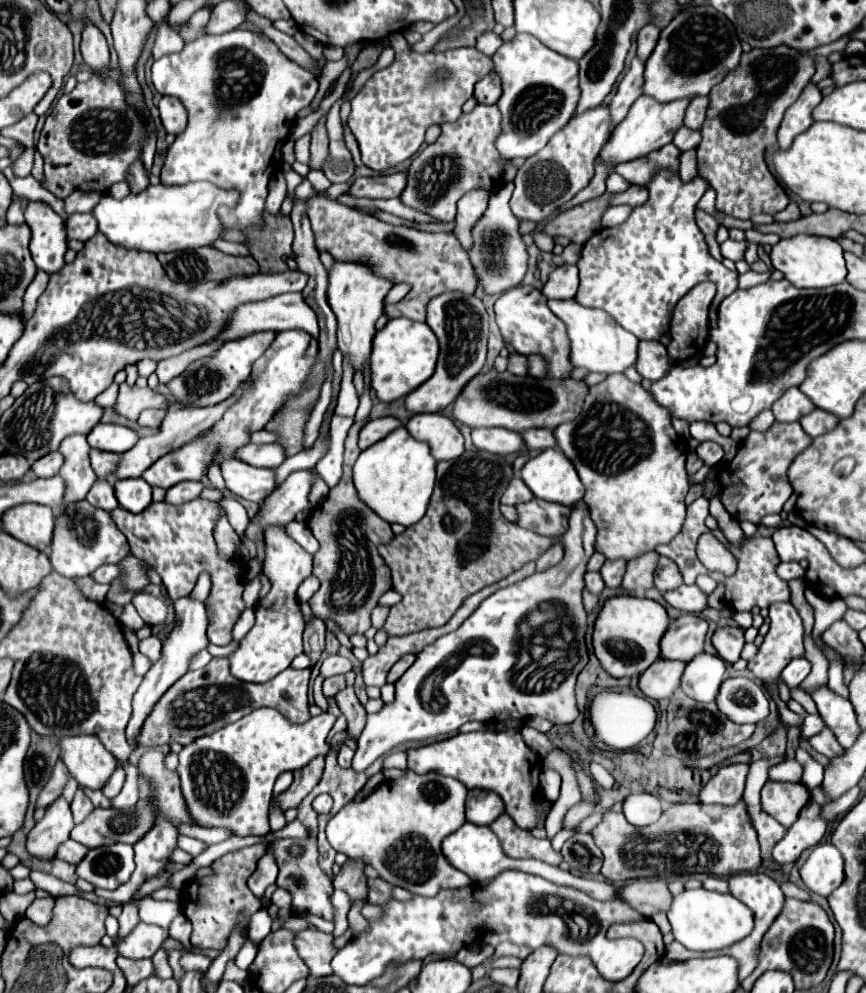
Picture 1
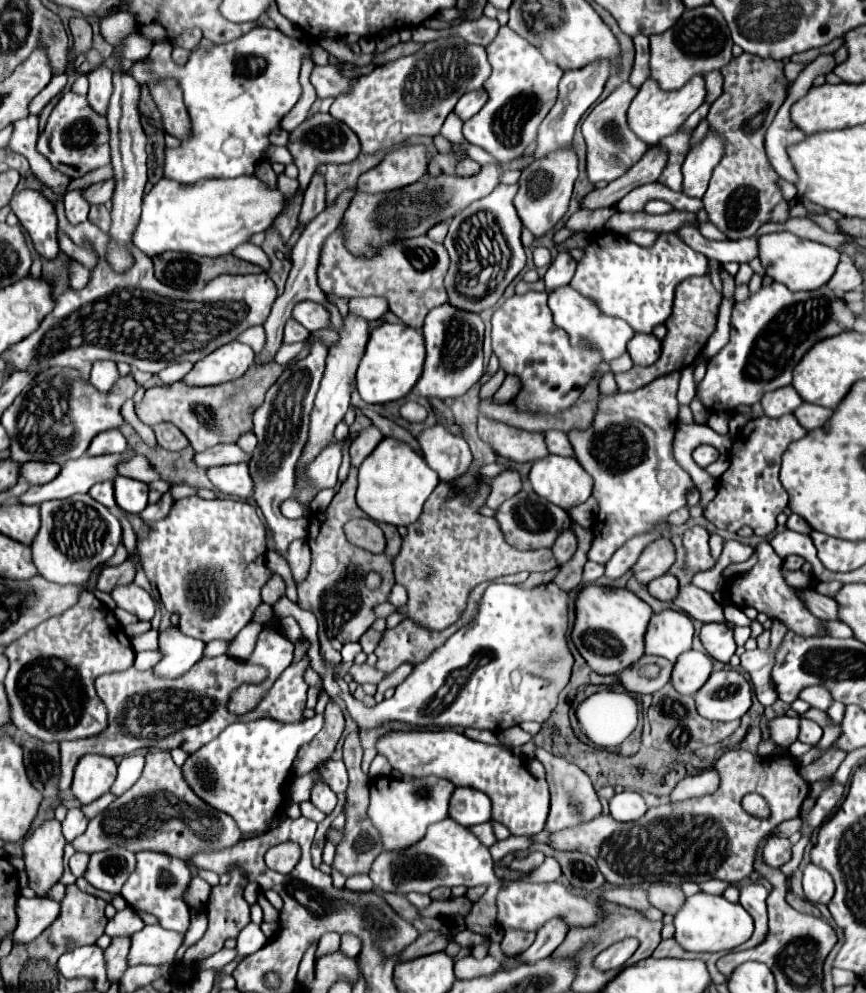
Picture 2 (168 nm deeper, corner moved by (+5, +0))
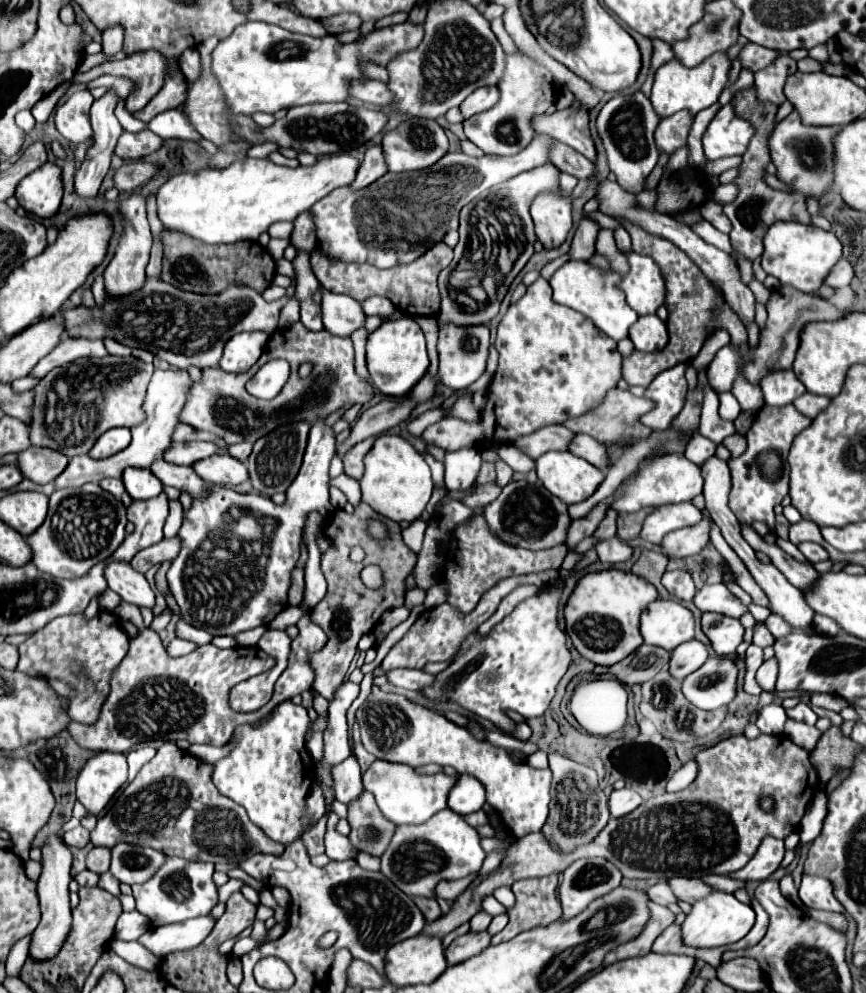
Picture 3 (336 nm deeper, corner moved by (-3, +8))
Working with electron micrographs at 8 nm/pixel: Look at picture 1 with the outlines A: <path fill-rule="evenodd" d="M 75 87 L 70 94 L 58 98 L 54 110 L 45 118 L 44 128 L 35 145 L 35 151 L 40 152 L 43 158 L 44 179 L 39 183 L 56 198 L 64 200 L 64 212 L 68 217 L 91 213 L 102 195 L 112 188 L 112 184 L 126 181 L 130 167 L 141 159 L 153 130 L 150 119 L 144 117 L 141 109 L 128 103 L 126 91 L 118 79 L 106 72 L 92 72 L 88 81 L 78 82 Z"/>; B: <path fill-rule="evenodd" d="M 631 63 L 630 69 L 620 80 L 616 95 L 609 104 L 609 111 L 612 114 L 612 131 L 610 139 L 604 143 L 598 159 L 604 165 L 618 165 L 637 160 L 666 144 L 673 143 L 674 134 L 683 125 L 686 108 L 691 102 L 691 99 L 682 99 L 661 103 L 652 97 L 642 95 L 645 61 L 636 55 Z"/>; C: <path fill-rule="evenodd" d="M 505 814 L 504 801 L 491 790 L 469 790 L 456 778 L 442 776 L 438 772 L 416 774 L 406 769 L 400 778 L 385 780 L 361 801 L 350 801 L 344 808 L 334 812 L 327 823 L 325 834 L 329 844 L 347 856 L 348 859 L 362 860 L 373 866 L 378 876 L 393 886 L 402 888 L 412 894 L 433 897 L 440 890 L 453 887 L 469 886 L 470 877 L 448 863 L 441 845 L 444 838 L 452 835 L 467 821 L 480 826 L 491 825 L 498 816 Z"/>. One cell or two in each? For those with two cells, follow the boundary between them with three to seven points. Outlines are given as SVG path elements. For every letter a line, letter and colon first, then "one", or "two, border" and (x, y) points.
A: two, border (101, 195), (95, 191), (76, 190), (70, 193), (64, 200)
B: two, border (641, 95), (631, 104), (625, 116), (612, 128)
C: two, border (469, 790), (464, 805), (466, 821)

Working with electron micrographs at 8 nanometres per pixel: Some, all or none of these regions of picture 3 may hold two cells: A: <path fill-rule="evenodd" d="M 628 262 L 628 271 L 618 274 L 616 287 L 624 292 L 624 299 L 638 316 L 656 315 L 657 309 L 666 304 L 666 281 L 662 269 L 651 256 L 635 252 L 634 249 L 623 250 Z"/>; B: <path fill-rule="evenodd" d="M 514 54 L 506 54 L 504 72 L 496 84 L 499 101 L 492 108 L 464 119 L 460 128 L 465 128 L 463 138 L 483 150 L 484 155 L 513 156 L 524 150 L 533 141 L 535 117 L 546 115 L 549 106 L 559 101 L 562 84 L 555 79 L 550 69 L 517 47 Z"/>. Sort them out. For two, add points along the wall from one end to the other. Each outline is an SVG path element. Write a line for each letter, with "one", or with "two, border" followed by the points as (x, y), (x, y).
A: one
B: one

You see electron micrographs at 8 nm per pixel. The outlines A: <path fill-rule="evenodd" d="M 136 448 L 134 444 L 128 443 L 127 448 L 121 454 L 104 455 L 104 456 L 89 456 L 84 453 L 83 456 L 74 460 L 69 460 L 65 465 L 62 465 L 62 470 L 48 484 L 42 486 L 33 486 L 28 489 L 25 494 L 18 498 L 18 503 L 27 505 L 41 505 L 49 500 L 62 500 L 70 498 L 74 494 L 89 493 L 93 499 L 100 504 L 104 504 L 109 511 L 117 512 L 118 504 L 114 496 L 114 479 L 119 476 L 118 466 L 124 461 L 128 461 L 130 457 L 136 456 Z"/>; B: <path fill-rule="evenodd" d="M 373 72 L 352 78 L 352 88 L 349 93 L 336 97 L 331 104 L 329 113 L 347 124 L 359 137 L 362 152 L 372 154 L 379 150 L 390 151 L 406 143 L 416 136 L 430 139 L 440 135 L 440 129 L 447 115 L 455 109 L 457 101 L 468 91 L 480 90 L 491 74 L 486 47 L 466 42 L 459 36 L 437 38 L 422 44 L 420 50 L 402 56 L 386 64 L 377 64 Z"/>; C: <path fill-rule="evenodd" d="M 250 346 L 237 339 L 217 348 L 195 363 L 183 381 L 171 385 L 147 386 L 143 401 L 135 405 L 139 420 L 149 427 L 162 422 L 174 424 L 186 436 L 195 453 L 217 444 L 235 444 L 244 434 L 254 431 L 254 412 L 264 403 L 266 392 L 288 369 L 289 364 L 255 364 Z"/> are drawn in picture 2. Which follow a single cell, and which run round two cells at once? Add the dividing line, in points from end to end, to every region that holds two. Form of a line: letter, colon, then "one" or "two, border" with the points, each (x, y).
A: two, border (113, 481), (104, 480), (95, 483), (88, 492)
B: one
C: two, border (254, 364), (240, 377), (214, 385), (196, 386), (181, 381)

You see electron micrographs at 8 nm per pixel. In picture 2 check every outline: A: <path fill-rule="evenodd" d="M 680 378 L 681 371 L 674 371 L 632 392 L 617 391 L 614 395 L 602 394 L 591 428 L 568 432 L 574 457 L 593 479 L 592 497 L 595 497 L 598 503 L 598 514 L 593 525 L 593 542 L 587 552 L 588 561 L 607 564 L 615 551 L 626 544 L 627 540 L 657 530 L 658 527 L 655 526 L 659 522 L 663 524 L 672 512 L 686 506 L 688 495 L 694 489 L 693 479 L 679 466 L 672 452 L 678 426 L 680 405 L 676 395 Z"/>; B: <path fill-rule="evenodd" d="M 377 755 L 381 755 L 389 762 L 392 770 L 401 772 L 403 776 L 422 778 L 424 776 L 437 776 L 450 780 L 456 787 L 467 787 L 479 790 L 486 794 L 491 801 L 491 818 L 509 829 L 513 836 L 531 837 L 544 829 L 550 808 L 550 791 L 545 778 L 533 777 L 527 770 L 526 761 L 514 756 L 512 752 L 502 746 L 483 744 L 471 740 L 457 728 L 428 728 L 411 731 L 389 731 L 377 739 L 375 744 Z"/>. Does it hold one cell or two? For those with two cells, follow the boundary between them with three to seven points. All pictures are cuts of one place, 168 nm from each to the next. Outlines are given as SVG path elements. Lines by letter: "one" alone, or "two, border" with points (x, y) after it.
A: one
B: one

